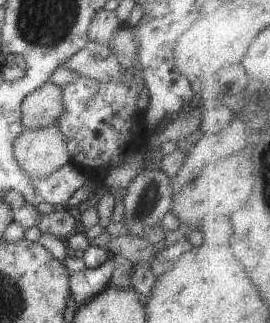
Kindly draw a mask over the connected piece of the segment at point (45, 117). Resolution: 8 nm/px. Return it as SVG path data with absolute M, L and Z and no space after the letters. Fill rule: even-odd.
M50 80L24 97L21 102L22 126L24 129L57 126L63 110L63 90Z

